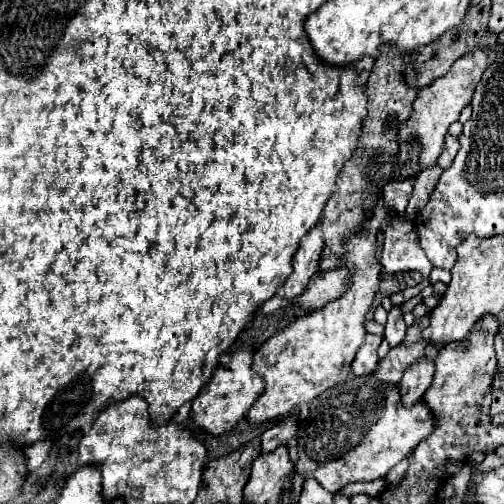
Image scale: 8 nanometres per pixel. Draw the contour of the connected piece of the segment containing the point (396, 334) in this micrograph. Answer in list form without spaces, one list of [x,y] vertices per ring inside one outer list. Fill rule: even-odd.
[[[392,308],[388,314],[388,322],[386,322],[386,332],[384,338],[388,340],[390,346],[398,346],[406,336],[406,324],[402,320],[402,310],[400,308]]]

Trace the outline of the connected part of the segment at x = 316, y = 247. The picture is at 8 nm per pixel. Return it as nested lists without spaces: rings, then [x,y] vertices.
[[[318,222],[298,244],[298,250],[292,258],[292,274],[284,282],[284,292],[286,300],[294,300],[304,292],[310,276],[320,270],[320,258],[322,258],[322,248],[324,248],[324,238],[322,238],[322,222]]]

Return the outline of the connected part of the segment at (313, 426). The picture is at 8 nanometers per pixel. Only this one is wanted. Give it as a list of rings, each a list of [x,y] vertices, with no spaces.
[[[374,374],[368,376],[352,376],[344,384],[338,384],[326,392],[322,392],[316,400],[306,404],[300,422],[304,422],[298,430],[298,462],[296,472],[302,474],[304,480],[318,480],[328,492],[338,492],[346,484],[352,482],[370,482],[384,478],[390,468],[394,468],[402,458],[410,456],[414,448],[432,434],[436,426],[434,412],[418,402],[410,408],[402,406],[398,384],[382,382]]]

